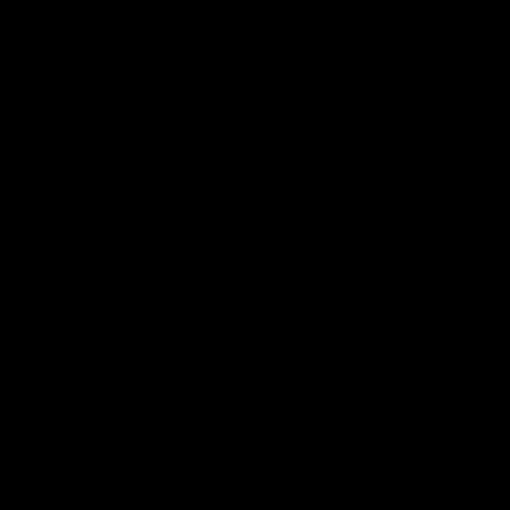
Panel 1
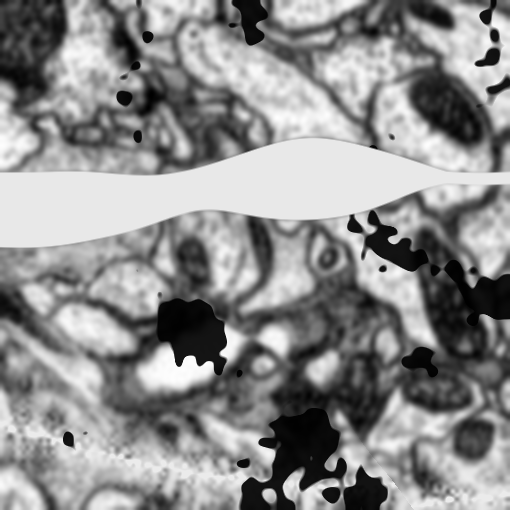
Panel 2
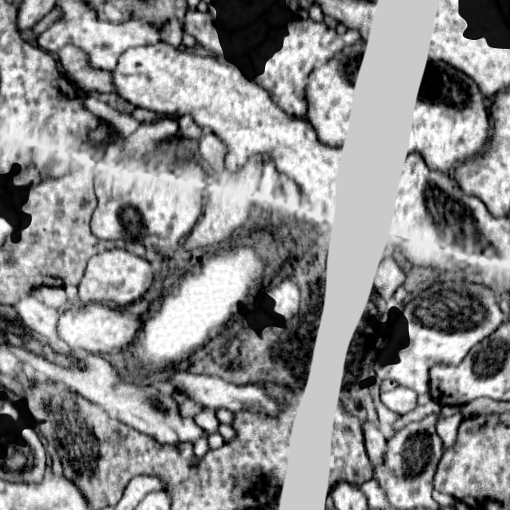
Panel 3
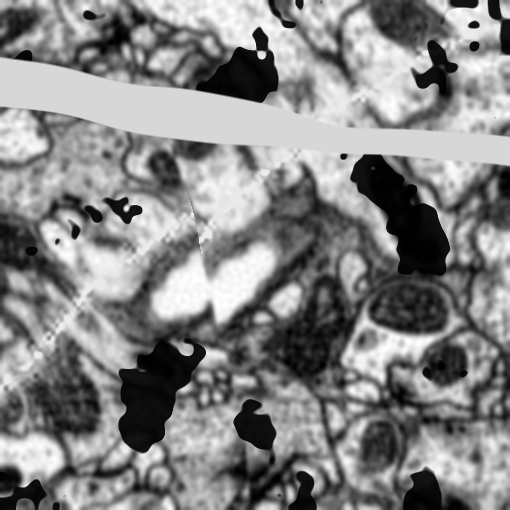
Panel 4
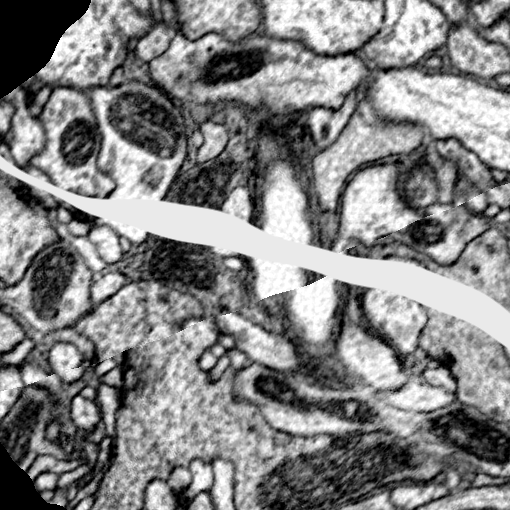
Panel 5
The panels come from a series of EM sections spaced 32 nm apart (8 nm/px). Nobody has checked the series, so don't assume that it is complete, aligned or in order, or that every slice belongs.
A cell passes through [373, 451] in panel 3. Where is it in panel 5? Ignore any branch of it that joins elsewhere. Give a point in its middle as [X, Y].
[108, 285]

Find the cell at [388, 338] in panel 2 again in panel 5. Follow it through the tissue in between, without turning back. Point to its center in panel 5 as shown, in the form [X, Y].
[215, 139]

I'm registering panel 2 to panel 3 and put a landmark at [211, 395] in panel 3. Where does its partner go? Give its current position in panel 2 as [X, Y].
[212, 433]

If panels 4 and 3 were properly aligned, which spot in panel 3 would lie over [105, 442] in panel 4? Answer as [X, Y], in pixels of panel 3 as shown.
[114, 491]

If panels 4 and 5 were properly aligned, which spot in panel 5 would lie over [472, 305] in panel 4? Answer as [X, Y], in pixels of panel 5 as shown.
[106, 77]

